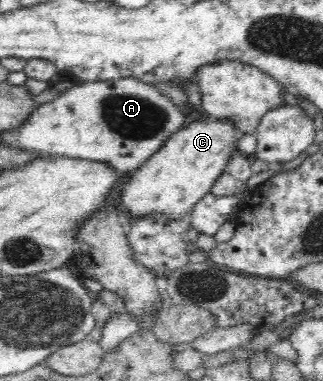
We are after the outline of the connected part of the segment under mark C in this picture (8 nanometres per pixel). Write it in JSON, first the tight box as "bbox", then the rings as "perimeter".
{"bbox":[118,119,239,220],"perimeter":[[[226,119],[196,120],[186,128],[182,127],[178,132],[174,132],[174,135],[162,144],[162,148],[137,168],[127,183],[122,184],[121,201],[118,205],[126,209],[127,220],[150,214],[163,214],[168,220],[180,220],[185,214],[191,214],[194,205],[211,192],[214,183],[225,171],[231,154],[238,149],[239,140],[234,123]]]}

